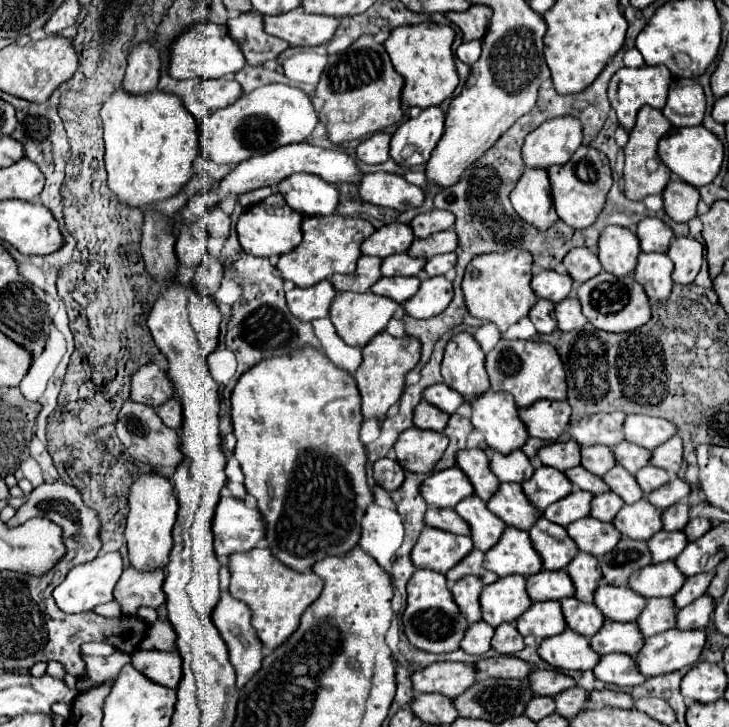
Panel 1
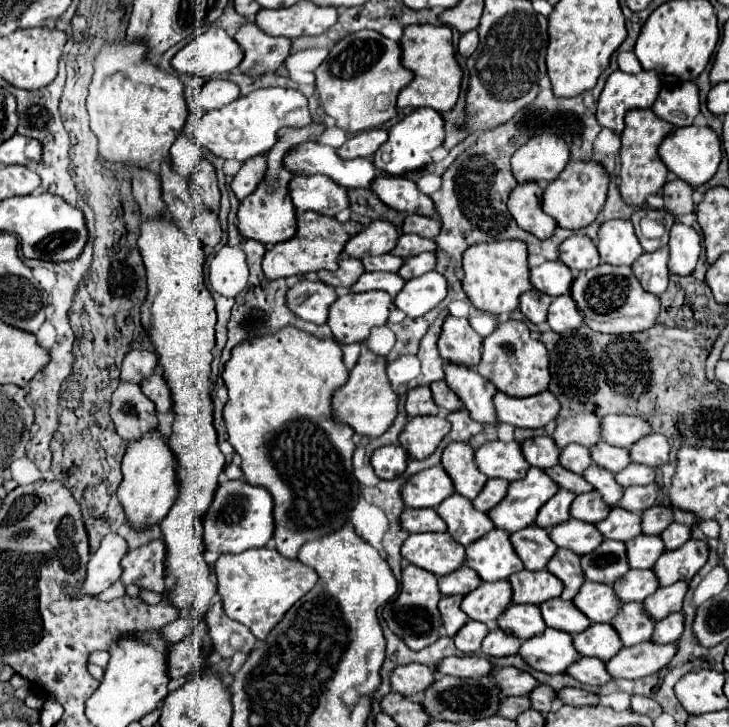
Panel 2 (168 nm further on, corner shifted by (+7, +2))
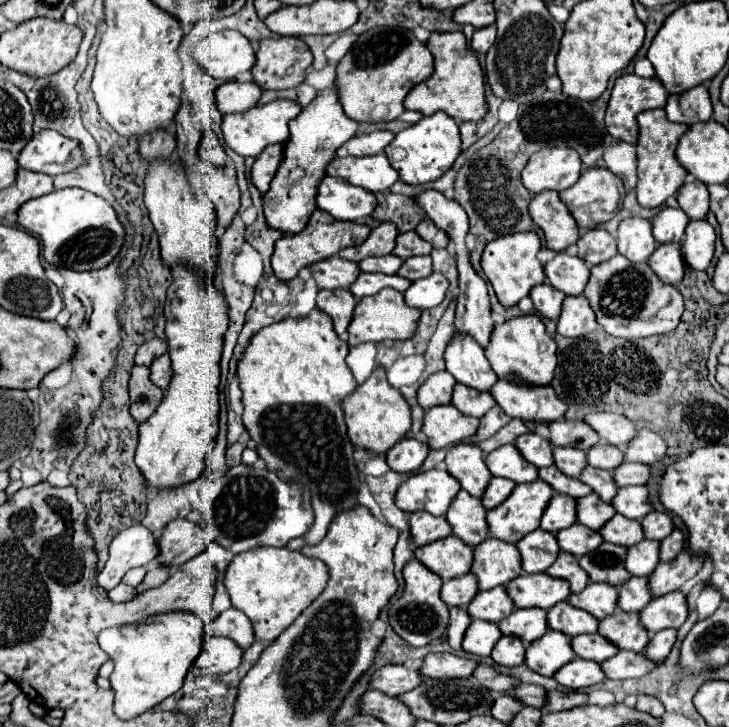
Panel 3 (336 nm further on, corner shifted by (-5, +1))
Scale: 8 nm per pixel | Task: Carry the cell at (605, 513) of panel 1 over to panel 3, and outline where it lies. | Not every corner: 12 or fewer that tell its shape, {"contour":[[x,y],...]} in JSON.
{"contour":[[594,493],[578,499],[578,523],[598,531],[614,507]]}

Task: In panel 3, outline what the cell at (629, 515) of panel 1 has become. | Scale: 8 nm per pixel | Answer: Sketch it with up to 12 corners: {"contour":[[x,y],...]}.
{"contour":[[616,513],[598,533],[604,541],[632,547],[642,525]]}

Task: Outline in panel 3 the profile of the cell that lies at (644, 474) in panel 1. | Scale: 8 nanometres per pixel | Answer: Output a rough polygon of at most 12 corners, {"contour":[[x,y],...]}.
{"contour":[[622,463],[612,473],[618,487],[644,485],[650,467]]}

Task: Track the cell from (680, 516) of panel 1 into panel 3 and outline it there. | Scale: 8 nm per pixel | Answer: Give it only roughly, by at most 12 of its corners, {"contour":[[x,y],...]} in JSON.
{"contour":[[664,511],[642,519],[644,539],[662,541],[674,529]]}

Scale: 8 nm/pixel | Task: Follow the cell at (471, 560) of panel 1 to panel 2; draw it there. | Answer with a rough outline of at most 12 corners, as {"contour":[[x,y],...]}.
{"contour":[[466,564],[438,578],[442,594],[468,594],[480,576]]}

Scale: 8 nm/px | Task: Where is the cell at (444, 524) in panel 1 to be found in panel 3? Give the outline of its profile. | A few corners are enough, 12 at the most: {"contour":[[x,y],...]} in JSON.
{"contour":[[416,511],[410,517],[414,545],[452,535],[446,517]]}

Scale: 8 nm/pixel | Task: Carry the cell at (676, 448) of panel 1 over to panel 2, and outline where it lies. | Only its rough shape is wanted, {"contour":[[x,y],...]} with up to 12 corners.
{"contour":[[648,434],[630,448],[630,458],[650,468],[668,462],[670,444]]}

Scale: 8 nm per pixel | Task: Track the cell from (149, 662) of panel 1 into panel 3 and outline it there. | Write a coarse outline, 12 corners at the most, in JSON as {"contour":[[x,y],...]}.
{"contour":[[208,635],[196,667],[228,673],[242,653],[232,639]]}

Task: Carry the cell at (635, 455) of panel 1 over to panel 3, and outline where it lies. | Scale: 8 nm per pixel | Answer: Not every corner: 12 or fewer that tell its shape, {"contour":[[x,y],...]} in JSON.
{"contour":[[596,443],[586,451],[588,465],[614,471],[622,449]]}

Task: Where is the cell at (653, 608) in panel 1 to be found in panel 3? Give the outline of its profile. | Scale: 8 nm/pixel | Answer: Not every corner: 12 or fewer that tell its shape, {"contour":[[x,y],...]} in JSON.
{"contour":[[614,611],[598,633],[618,649],[642,653],[648,631],[638,613]]}

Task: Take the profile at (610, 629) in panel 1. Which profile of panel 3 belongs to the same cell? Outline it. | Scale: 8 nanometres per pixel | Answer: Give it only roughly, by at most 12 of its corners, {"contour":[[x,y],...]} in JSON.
{"contour":[[600,633],[570,641],[576,657],[590,659],[618,653]]}

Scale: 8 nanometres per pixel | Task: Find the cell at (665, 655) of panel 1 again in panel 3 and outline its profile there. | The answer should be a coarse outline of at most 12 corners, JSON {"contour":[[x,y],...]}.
{"contour":[[618,651],[600,663],[608,679],[648,675],[656,663],[642,653]]}

